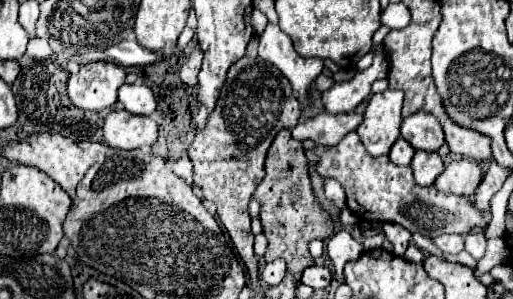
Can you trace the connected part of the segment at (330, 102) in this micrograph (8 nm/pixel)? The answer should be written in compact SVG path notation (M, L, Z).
M376 54L370 68L356 72L352 80L334 84L330 90L322 94L326 112L340 114L340 112L354 110L362 100L370 96L372 82L386 76L388 76L388 60L384 54Z

